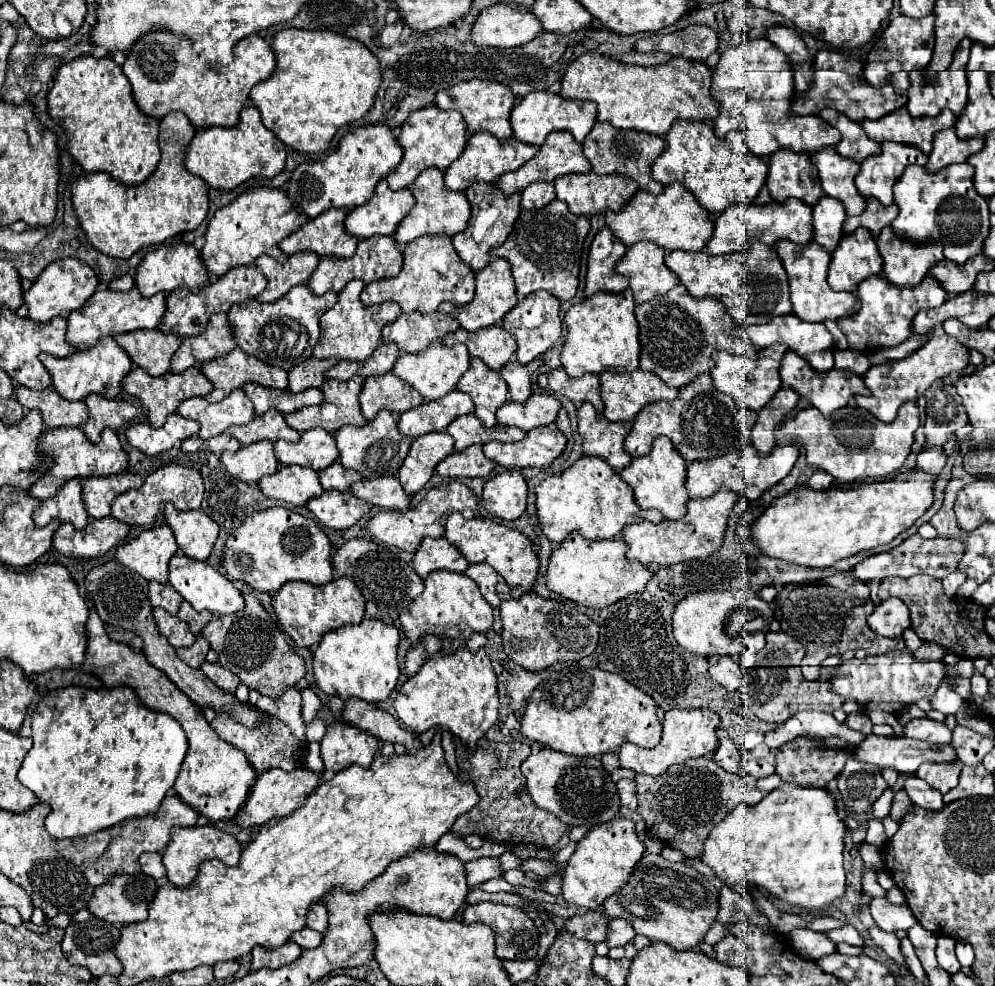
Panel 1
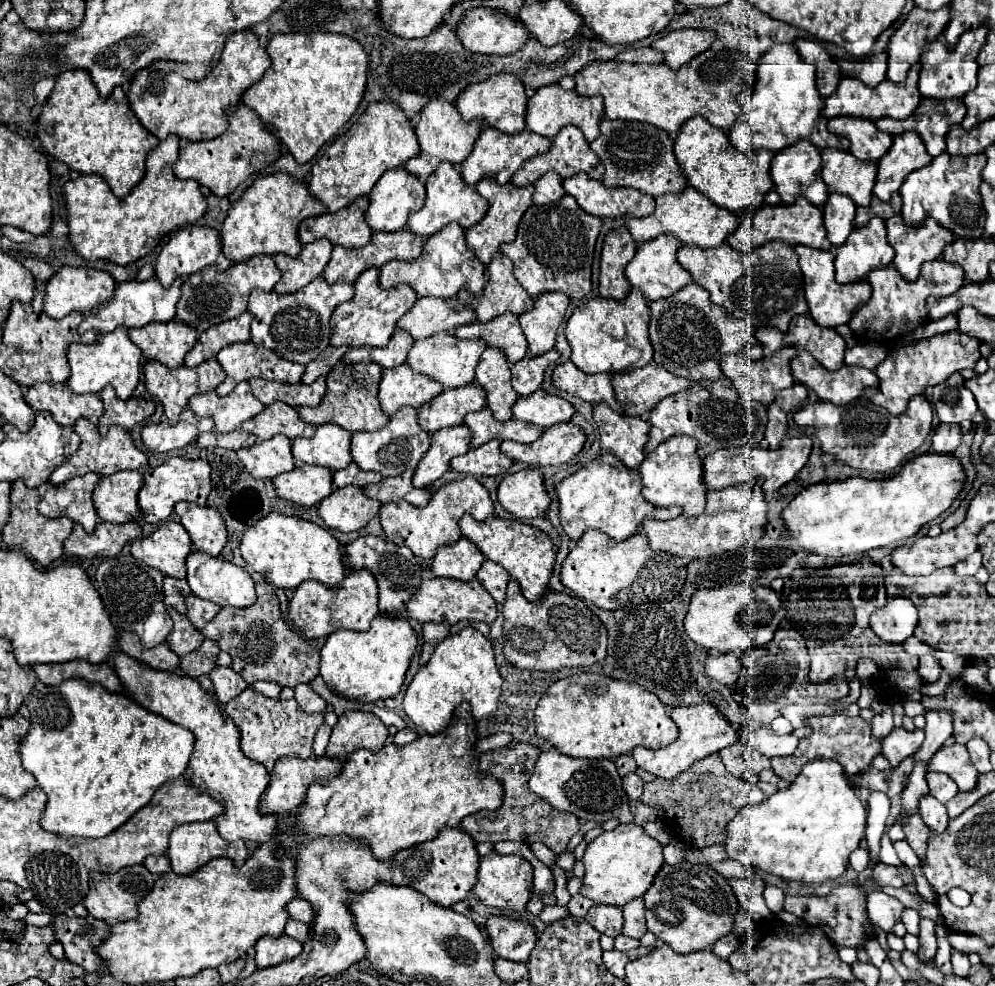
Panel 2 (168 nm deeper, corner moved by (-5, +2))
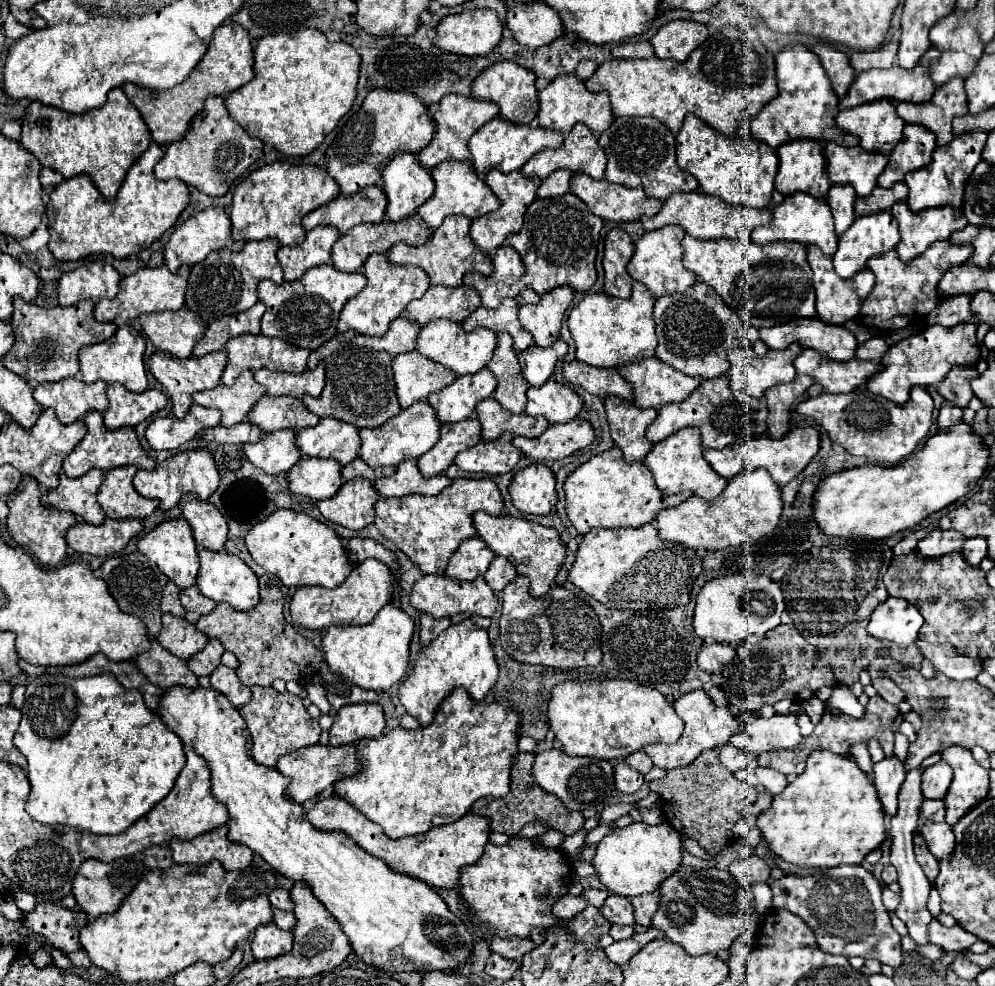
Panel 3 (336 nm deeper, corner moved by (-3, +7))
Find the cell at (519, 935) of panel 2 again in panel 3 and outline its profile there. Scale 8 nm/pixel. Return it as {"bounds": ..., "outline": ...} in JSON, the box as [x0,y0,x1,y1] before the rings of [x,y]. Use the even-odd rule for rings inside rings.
{"bounds":[490,937,534,961],"outline":[[[492,937],[490,941],[490,949],[506,959],[512,961],[520,961],[524,953],[530,953],[534,949],[530,939],[520,939],[520,937],[512,937],[512,939],[500,939],[500,937]]]}

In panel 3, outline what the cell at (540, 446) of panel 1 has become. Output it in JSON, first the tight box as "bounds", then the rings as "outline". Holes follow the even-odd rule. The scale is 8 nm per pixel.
{"bounds":[512,417,594,461],"outline":[[[576,417],[562,425],[550,425],[546,433],[536,439],[514,437],[512,445],[520,449],[526,457],[532,457],[536,461],[548,461],[548,459],[564,459],[588,447],[592,441],[594,429],[590,421]]]}

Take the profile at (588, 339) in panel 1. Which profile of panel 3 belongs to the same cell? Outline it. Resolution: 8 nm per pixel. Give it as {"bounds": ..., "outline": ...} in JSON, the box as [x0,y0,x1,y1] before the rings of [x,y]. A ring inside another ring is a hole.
{"bounds":[568,283,658,367],"outline":[[[634,283],[630,299],[614,299],[606,293],[584,295],[584,299],[570,311],[568,325],[576,343],[576,357],[592,367],[604,367],[598,363],[636,363],[646,357],[654,357],[658,345],[654,333],[654,297],[640,283]]]}

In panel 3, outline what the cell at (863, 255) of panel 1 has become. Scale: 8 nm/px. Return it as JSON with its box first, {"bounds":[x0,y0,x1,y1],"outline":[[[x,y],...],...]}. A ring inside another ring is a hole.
{"bounds":[832,211,900,279],"outline":[[[880,211],[880,213],[872,213],[872,215],[858,217],[858,219],[850,225],[850,229],[840,235],[838,251],[832,255],[832,259],[834,259],[834,269],[836,269],[836,273],[838,273],[840,277],[844,277],[844,279],[854,277],[858,271],[862,271],[862,269],[866,267],[866,261],[868,261],[870,257],[896,249],[898,241],[900,241],[898,225],[896,225],[896,219],[892,217],[890,211]]]}

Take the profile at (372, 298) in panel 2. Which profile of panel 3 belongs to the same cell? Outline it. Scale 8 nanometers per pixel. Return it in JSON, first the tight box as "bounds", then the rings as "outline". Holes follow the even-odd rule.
{"bounds":[338,253,430,335],"outline":[[[384,253],[380,255],[370,255],[368,261],[364,263],[364,275],[368,277],[366,287],[352,297],[342,313],[340,313],[340,321],[338,321],[338,331],[356,331],[362,335],[384,335],[390,327],[390,323],[406,309],[406,305],[412,299],[418,299],[426,293],[426,289],[430,287],[428,275],[422,273],[420,267],[416,265],[392,265],[388,261],[388,257]]]}

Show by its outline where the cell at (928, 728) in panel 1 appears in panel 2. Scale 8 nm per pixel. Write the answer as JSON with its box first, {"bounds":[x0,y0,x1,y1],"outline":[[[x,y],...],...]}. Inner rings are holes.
{"bounds":[880,728,924,768],"outline":[[[894,728],[886,738],[880,740],[882,754],[892,762],[892,768],[896,768],[902,758],[914,756],[916,750],[922,746],[922,742],[924,742],[924,730],[920,728],[912,732],[904,728]]]}

